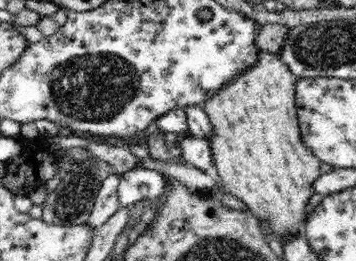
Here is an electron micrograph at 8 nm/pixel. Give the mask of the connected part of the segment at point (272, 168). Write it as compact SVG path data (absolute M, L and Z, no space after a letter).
M259 50L258 62L229 86L223 87L203 108L213 125L213 134L208 142L221 177L222 192L241 198L251 210L251 215L259 218L261 224L269 222L271 234L281 236L281 240L299 234L299 228L307 220L309 198L315 194L314 183L322 175L319 157L307 147L302 137L298 105L295 104L295 86L299 79L283 59Z

